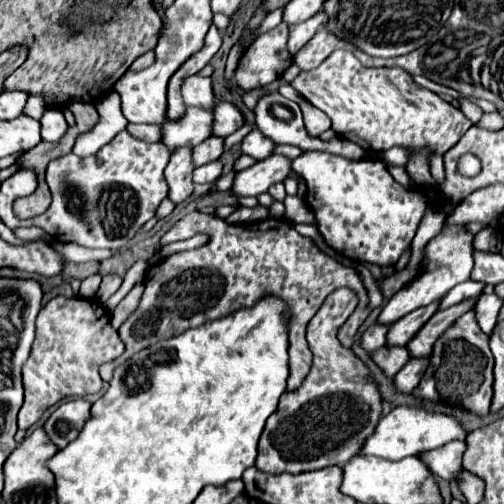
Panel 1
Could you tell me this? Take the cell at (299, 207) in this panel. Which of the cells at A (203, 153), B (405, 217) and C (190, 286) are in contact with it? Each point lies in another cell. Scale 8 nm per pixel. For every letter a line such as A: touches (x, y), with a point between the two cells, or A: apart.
A: apart
B: touches (311, 210)
C: touches (289, 220)

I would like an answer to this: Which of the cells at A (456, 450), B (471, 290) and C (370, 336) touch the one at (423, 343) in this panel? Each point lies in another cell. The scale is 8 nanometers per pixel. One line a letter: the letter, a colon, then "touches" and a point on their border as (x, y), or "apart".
A: apart
B: touches (457, 303)
C: apart

